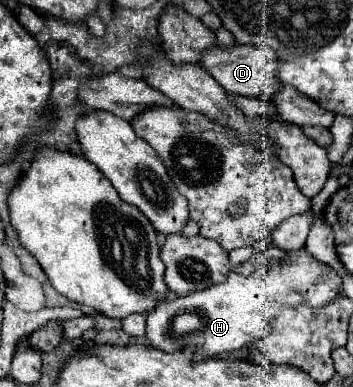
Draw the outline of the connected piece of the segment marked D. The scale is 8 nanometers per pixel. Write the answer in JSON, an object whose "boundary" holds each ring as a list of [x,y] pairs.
{"boundary":[[[234,46],[234,48],[212,48],[212,52],[204,52],[204,60],[200,66],[228,92],[240,94],[248,98],[262,98],[268,100],[278,88],[276,80],[276,54],[272,48],[254,48],[254,46]]]}

